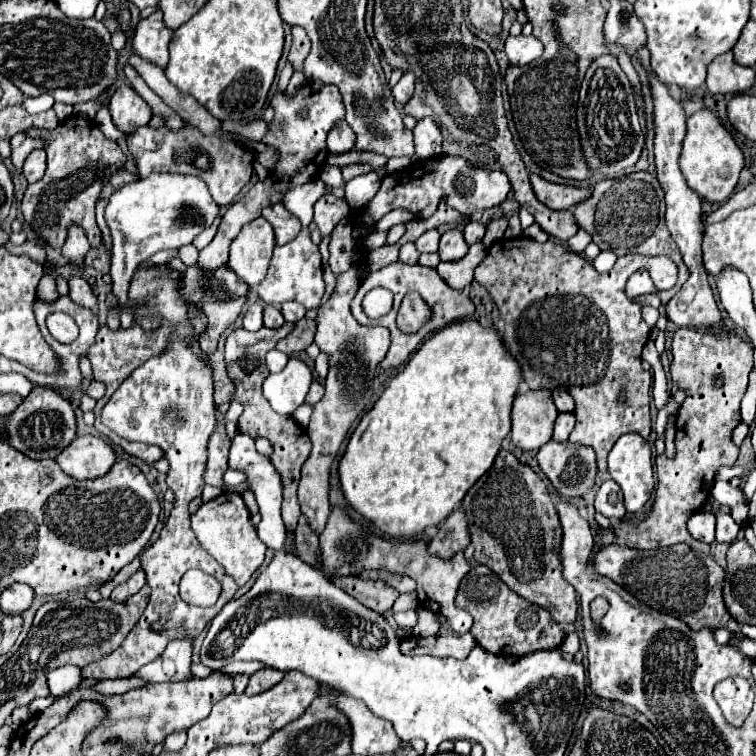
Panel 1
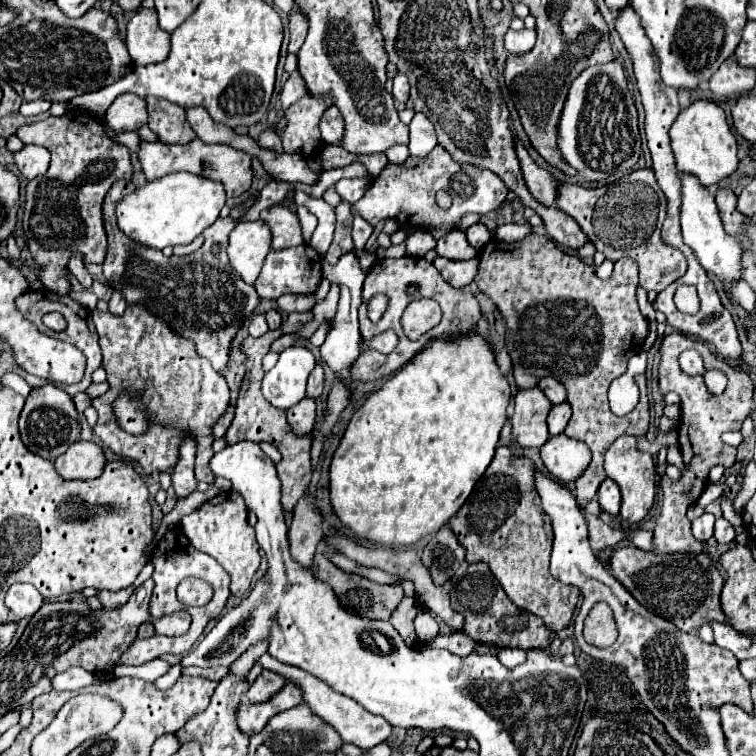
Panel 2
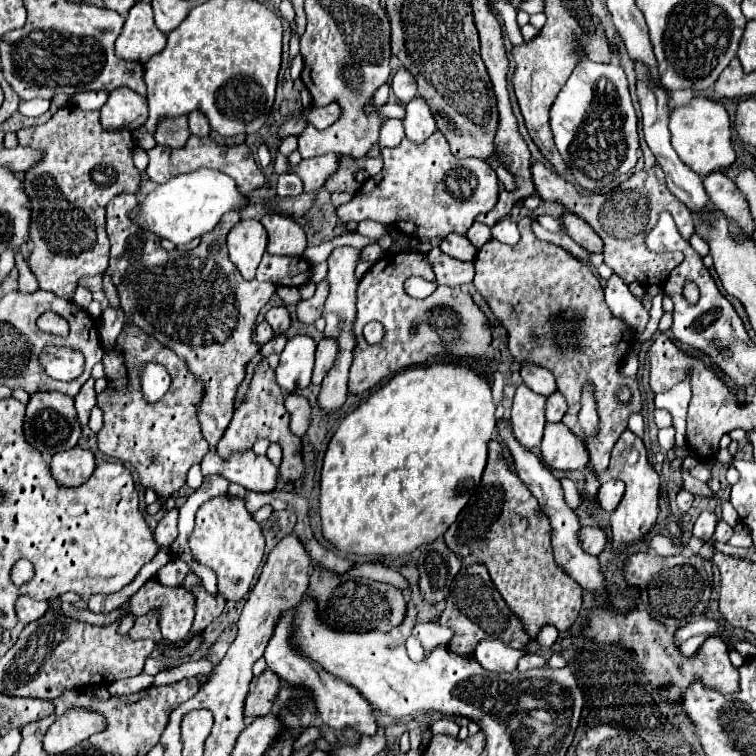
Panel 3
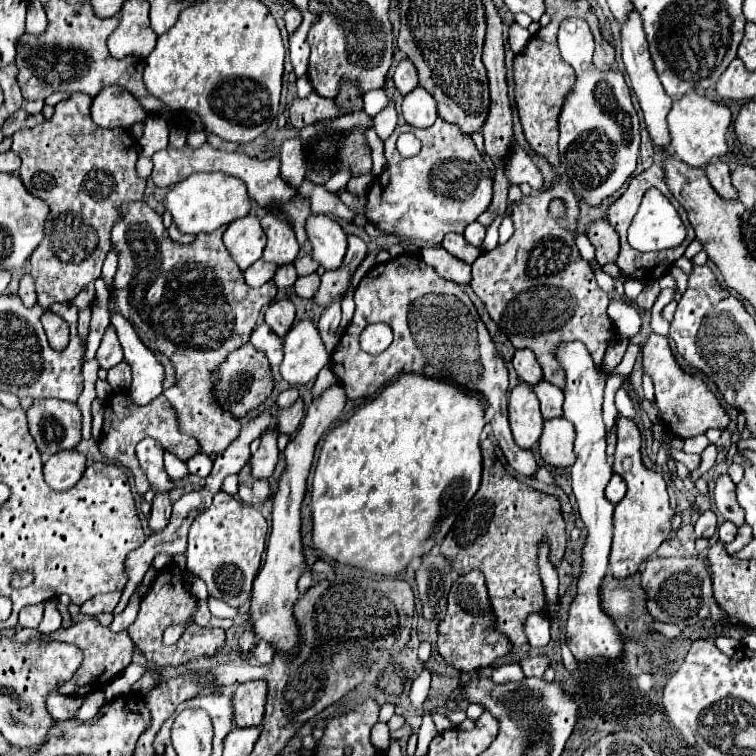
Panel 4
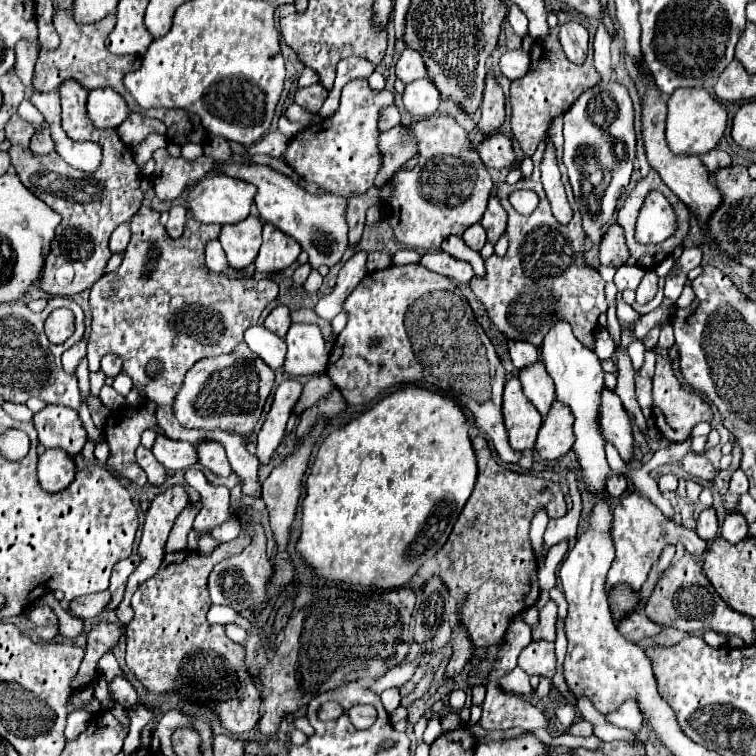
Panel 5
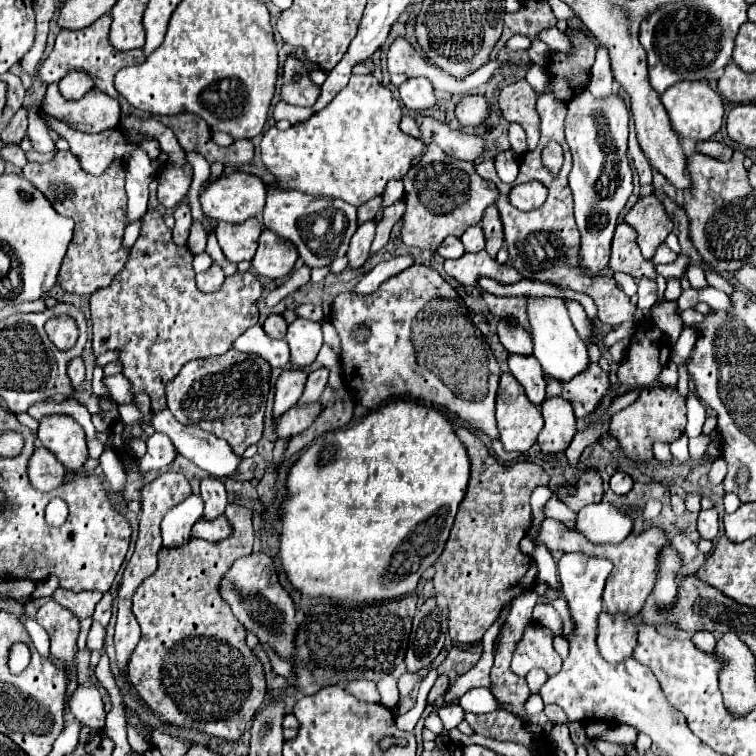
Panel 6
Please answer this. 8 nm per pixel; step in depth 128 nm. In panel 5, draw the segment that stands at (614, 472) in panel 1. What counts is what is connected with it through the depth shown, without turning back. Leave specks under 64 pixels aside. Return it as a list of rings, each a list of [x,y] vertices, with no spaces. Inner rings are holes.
[[[608,388],[602,390],[598,428],[604,440],[614,444],[622,460],[628,462],[632,458],[632,428],[630,428],[630,418],[614,390],[608,390]],[[628,494],[614,510],[614,526],[612,526],[612,540],[616,548],[614,564],[606,576],[606,588],[612,590],[616,584],[628,584],[632,590],[640,590],[642,584],[648,580],[648,572],[662,556],[664,548],[676,542],[684,543],[692,556],[702,556],[706,552],[706,540],[702,540],[694,530],[686,530],[684,526],[674,524],[668,520],[648,498],[640,494]]]

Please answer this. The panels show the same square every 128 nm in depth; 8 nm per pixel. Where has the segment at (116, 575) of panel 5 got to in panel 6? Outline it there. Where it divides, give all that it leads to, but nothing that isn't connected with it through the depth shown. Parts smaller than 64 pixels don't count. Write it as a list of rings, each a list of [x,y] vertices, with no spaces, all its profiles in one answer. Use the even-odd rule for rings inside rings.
[[[104,594],[104,598],[98,602],[98,606],[96,606],[94,614],[92,614],[92,620],[100,622],[106,628],[108,622],[110,622],[110,608],[112,608],[112,596]]]

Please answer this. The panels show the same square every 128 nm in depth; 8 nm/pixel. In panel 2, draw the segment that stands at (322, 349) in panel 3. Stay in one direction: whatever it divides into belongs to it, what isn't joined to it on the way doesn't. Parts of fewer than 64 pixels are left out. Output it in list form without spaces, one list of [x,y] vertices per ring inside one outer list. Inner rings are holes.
[[[316,366],[308,378],[308,390],[306,390],[306,396],[308,398],[318,398],[322,394],[322,388],[324,388],[324,370],[322,366]]]

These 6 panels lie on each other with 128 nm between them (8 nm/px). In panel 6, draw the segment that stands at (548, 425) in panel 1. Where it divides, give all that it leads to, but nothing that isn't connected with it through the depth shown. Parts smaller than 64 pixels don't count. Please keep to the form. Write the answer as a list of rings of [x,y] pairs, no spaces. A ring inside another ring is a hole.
[[[502,374],[496,394],[496,422],[506,452],[526,452],[542,430],[542,414],[512,374]]]

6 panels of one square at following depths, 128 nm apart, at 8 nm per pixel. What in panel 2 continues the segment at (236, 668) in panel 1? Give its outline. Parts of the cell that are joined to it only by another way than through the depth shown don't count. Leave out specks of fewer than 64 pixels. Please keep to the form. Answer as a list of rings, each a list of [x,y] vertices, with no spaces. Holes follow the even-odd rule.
[[[262,654],[258,662],[260,662],[264,668],[282,674],[288,682],[292,682],[294,686],[298,686],[298,688],[302,690],[304,704],[308,704],[310,710],[312,710],[314,714],[318,714],[324,722],[328,722],[330,726],[334,726],[334,728],[338,730],[338,734],[342,736],[344,742],[350,742],[350,744],[356,744],[358,748],[368,750],[368,748],[374,748],[374,746],[380,744],[380,742],[386,742],[386,738],[390,736],[392,726],[390,726],[382,716],[376,716],[376,714],[372,714],[372,712],[364,710],[356,700],[352,700],[352,698],[348,698],[348,696],[344,696],[344,694],[340,694],[340,692],[334,692],[326,682],[322,682],[322,680],[316,678],[316,676],[312,676],[310,672],[300,670],[300,668],[296,668],[296,666],[288,666],[288,664],[284,664],[284,662],[276,660],[276,658],[270,656],[270,654]]]

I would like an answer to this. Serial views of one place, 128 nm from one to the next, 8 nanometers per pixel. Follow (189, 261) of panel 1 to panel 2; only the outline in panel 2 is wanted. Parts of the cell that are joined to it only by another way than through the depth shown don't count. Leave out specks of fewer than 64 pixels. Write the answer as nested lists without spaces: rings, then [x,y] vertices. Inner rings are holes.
[[[202,235],[196,237],[190,244],[184,246],[175,246],[173,248],[173,254],[177,256],[184,256],[191,254],[198,250],[204,242],[204,238]]]

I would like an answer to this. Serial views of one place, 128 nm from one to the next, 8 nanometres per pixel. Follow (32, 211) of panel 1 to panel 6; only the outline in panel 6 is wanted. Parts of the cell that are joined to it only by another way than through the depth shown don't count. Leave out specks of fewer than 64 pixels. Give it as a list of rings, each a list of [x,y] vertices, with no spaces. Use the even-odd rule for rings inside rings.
[[[72,72],[60,80],[60,92],[68,100],[82,98],[94,88],[94,80],[86,72]],[[26,164],[22,174],[44,192],[52,202],[54,210],[62,216],[74,220],[74,238],[68,246],[66,258],[60,268],[60,286],[72,294],[94,294],[100,288],[108,288],[116,274],[124,268],[130,250],[122,244],[124,230],[128,226],[126,218],[126,190],[124,190],[124,164],[112,164],[98,178],[44,178],[54,176],[52,164]]]

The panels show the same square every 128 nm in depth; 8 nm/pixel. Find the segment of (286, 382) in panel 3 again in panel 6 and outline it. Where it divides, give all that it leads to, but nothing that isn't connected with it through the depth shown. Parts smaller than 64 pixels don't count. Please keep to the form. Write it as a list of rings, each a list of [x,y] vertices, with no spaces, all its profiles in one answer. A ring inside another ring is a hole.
[[[296,318],[288,326],[286,342],[290,344],[292,364],[296,368],[310,366],[322,348],[322,322]]]

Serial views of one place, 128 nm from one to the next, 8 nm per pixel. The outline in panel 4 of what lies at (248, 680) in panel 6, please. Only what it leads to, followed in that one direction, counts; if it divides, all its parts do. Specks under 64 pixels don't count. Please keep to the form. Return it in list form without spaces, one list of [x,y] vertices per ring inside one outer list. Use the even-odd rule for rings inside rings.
[[[170,562],[168,566],[158,570],[150,590],[144,594],[144,598],[140,602],[140,612],[138,612],[136,622],[128,628],[128,634],[130,634],[132,642],[136,644],[136,648],[140,650],[140,654],[154,666],[174,666],[174,668],[178,668],[178,666],[188,664],[188,662],[198,660],[198,658],[212,658],[222,650],[222,646],[226,642],[224,630],[220,630],[220,628],[200,628],[192,622],[192,614],[196,614],[198,600],[190,592],[184,574],[186,572],[174,562]],[[172,624],[186,624],[186,632],[180,636],[180,640],[176,644],[164,646],[162,644],[162,634]],[[264,682],[238,684],[232,692],[234,726],[236,728],[258,726],[264,716],[264,700],[266,700],[266,684]]]

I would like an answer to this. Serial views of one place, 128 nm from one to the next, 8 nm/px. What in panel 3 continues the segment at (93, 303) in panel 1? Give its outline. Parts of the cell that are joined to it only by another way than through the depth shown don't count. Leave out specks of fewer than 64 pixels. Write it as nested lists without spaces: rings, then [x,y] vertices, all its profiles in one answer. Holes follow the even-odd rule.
[[[132,324],[122,330],[114,352],[104,356],[102,362],[108,388],[98,394],[98,408],[104,412],[104,426],[98,432],[98,448],[110,458],[136,464],[140,486],[152,488],[158,494],[158,500],[166,506],[170,494],[184,486],[188,468],[198,464],[208,452],[208,442],[202,438],[196,418],[196,402],[200,402],[202,384],[192,380],[184,360],[180,360],[170,348],[152,340],[152,336],[140,332],[140,328]],[[142,362],[164,364],[172,376],[172,388],[156,404],[146,404],[142,398]]]

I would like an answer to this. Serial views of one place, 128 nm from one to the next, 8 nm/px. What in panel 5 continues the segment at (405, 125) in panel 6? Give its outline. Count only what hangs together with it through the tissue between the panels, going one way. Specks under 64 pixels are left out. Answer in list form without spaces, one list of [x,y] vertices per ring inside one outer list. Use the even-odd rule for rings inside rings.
[[[398,124],[392,129],[380,134],[380,150],[388,156],[384,156],[384,168],[380,176],[376,178],[376,188],[380,188],[392,172],[396,172],[406,160],[410,160],[416,153],[417,143],[410,137],[410,128]]]

